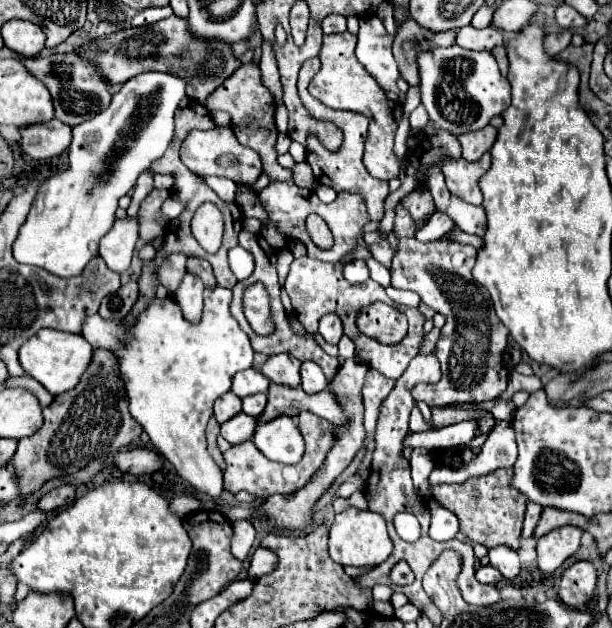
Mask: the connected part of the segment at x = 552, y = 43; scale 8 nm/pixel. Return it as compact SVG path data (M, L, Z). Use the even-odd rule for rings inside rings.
M561 31L561 33L549 33L545 37L545 49L547 53L553 53L553 55L559 55L569 43L571 43L571 31Z

